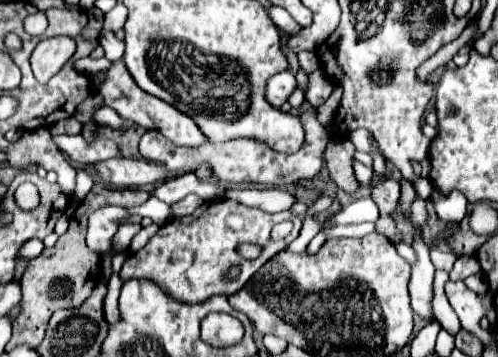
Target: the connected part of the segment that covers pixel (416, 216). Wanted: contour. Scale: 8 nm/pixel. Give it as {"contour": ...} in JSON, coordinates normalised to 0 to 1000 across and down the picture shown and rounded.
{"contour":[[[835,557],[835,563],[827,569],[827,619],[831,619],[831,630],[843,630],[843,636],[855,630],[855,619],[859,619],[859,591],[855,591],[851,557]]]}

